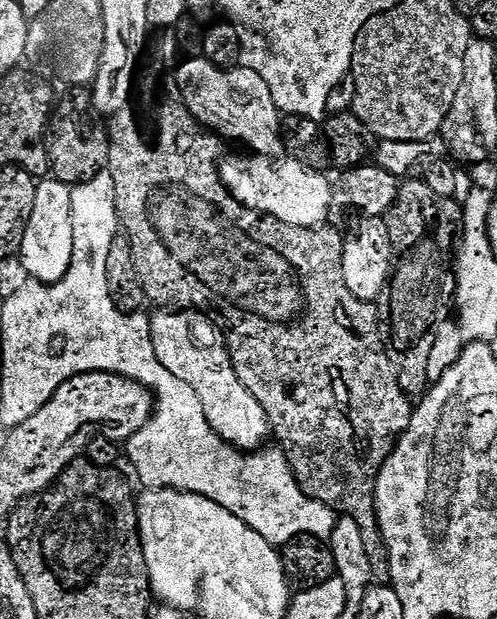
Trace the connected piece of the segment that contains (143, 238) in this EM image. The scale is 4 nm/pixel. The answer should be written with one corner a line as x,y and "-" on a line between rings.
178,82
155,83
151,91
141,91
138,92
133,105
124,107
110,120
111,148
107,161
109,174
115,182
115,207
119,210
119,222
131,243
133,261
137,265
143,292
147,294
152,304
156,303
154,306
159,309
189,311
211,307
210,314
214,316
218,326
226,334
227,350
231,352
231,360
235,363
237,377
241,385
245,385
245,389
249,389
249,393
257,397
261,409
267,414
267,421
273,428
274,438
275,435
279,438
278,446
286,455
300,489
310,499
321,501
340,516
357,521
357,525
361,525
361,537
365,540
365,553
369,553
372,576
379,581
390,580
389,549
385,545
385,537
379,528
379,518
375,516
375,486
385,461
399,443
399,436
405,433
405,429
409,429
413,403
401,389
399,373
387,356
385,335
381,330
380,308
375,303
366,303
353,297
353,293
349,293
349,285
345,285
344,236
339,236
338,229
331,227
332,225
294,227
241,205
231,196
229,189
219,176
219,165
225,155
224,140
216,132
204,127
196,119
195,114
187,108
183,94
179,91

